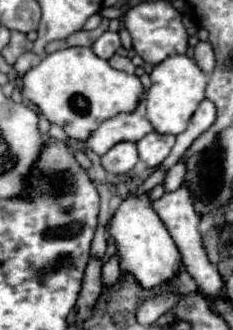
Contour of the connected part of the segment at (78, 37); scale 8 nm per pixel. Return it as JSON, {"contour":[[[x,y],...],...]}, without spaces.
{"contour":[[[104,18],[96,30],[90,30],[90,32],[86,32],[86,30],[78,30],[78,32],[74,32],[74,34],[70,34],[66,40],[50,42],[50,44],[46,46],[46,52],[50,54],[50,52],[62,50],[62,48],[72,48],[72,46],[92,46],[94,40],[96,40],[102,32],[106,32],[106,30],[108,30],[108,20]]]}

